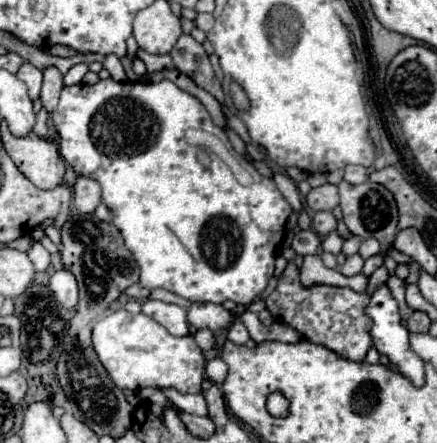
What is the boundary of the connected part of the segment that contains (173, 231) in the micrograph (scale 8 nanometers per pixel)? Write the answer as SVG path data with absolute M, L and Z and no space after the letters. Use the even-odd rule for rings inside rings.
M100 79L96 85L70 85L70 87L64 87L62 93L60 93L60 103L58 107L54 109L52 113L52 119L54 119L54 127L60 135L60 155L64 157L64 161L78 173L78 175L86 175L86 177L92 177L100 183L102 187L102 201L106 203L106 207L112 211L112 223L120 229L122 237L124 237L124 243L128 245L128 249L132 251L132 255L136 257L138 265L140 265L140 285L142 287L148 287L148 289L156 289L156 287L162 287L162 289L168 289L188 301L210 301L210 303L224 303L226 299L238 303L238 305L250 305L264 289L266 289L266 283L268 279L272 277L274 273L274 259L276 259L276 253L282 245L282 239L284 239L284 231L286 231L286 221L290 217L290 213L294 211L290 207L290 203L282 197L282 193L276 189L274 181L268 179L268 177L262 177L250 163L244 161L244 157L240 157L238 153L234 153L224 129L220 129L218 125L212 123L208 111L204 109L204 105L192 97L190 93L178 89L172 81L164 79L164 81L158 81L158 83L148 83L148 81L122 81L122 83L116 83L114 79ZM186 129L204 129L212 135L216 135L224 145L226 149L236 157L236 161L248 169L248 175L252 177L252 183L250 185L242 185L232 169L214 153L210 151L202 151L200 147L192 147L184 141L184 131Z

